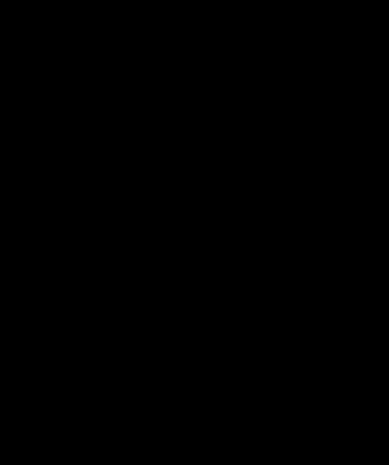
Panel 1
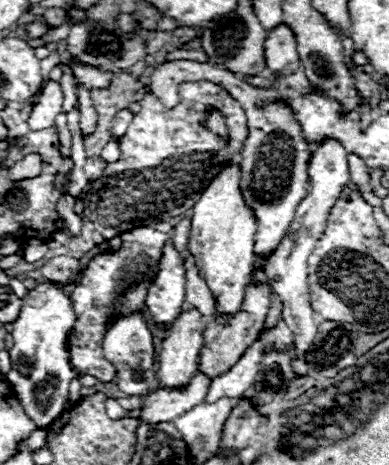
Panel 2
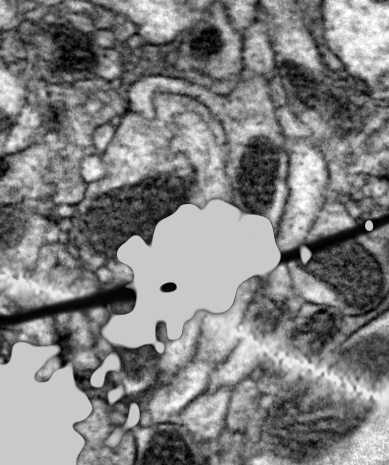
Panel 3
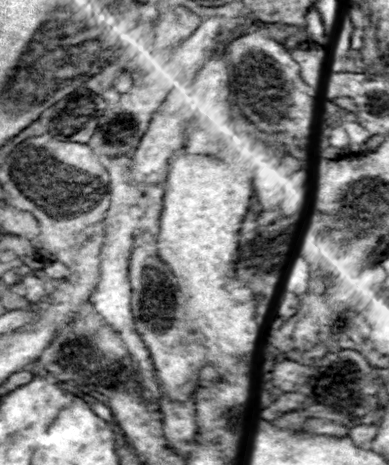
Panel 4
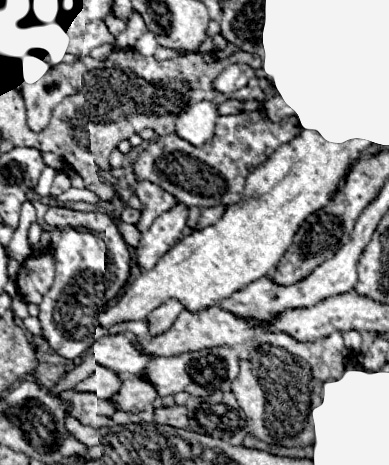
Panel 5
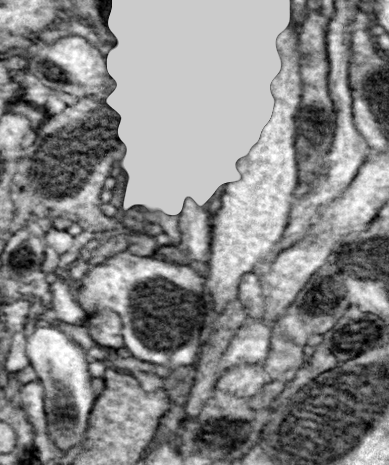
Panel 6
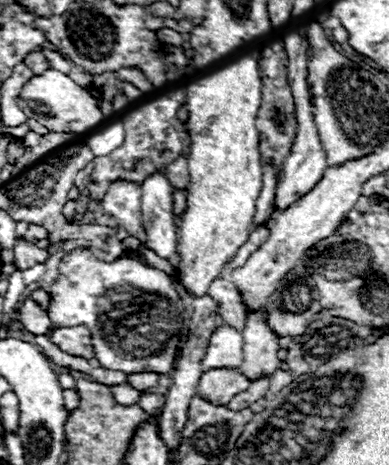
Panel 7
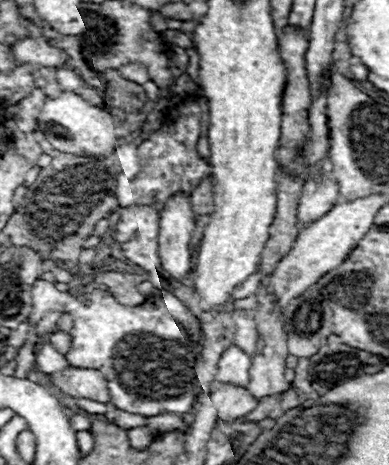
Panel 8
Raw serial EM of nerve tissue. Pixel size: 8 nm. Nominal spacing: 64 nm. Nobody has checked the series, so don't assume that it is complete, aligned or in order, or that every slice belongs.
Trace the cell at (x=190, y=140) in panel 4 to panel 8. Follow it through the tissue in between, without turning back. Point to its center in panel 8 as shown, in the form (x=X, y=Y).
(x=248, y=332)

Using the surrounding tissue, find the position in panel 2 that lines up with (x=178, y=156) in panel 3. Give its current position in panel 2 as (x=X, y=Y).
(x=198, y=141)

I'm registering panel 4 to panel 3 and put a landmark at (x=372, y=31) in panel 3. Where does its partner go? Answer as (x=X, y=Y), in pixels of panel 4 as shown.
(x=63, y=443)

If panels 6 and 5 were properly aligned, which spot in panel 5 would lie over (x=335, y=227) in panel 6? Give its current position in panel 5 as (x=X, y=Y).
(x=273, y=324)

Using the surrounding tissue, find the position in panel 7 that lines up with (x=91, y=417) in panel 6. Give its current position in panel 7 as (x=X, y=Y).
(x=66, y=430)

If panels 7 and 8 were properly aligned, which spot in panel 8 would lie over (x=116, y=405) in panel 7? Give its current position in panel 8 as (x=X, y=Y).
(x=130, y=447)

